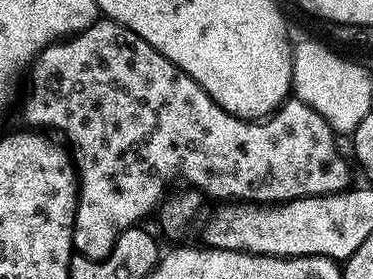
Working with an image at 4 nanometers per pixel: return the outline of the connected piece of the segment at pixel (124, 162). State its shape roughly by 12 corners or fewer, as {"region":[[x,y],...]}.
{"region":[[97,20],[31,63],[64,134],[73,247],[108,258],[175,181],[208,199],[336,194],[351,166],[291,96],[233,116]]}

